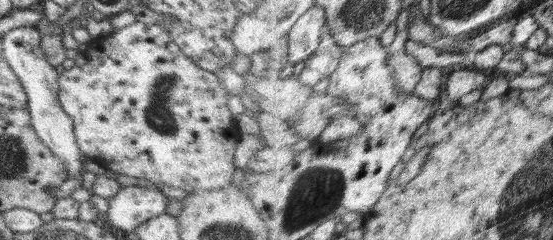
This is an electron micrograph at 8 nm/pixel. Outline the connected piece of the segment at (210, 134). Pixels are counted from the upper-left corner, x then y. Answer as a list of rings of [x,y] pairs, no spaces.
[[[135,21],[126,28],[115,30],[106,38],[92,38],[92,41],[87,45],[88,49],[83,52],[85,64],[82,66],[74,65],[72,68],[63,70],[58,78],[59,90],[57,94],[59,105],[73,119],[74,135],[83,156],[90,159],[99,158],[99,160],[107,162],[119,174],[139,179],[140,182],[146,179],[149,184],[166,184],[173,186],[173,188],[186,190],[188,193],[201,190],[219,190],[219,188],[225,188],[225,186],[237,182],[240,173],[235,166],[234,156],[241,133],[233,122],[233,115],[227,106],[227,90],[219,82],[218,74],[197,66],[196,62],[193,62],[176,46],[169,32],[164,30],[164,26],[158,24],[144,24]]]

